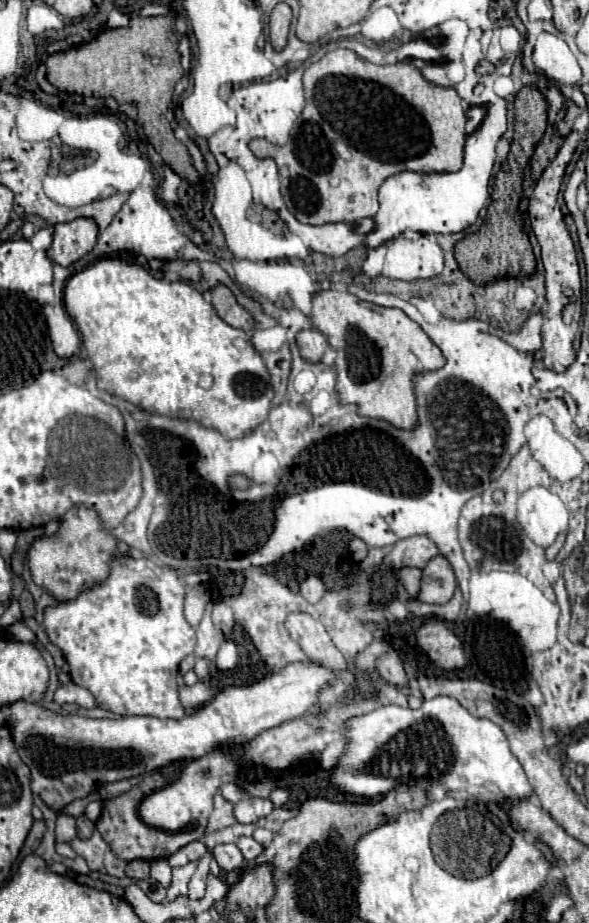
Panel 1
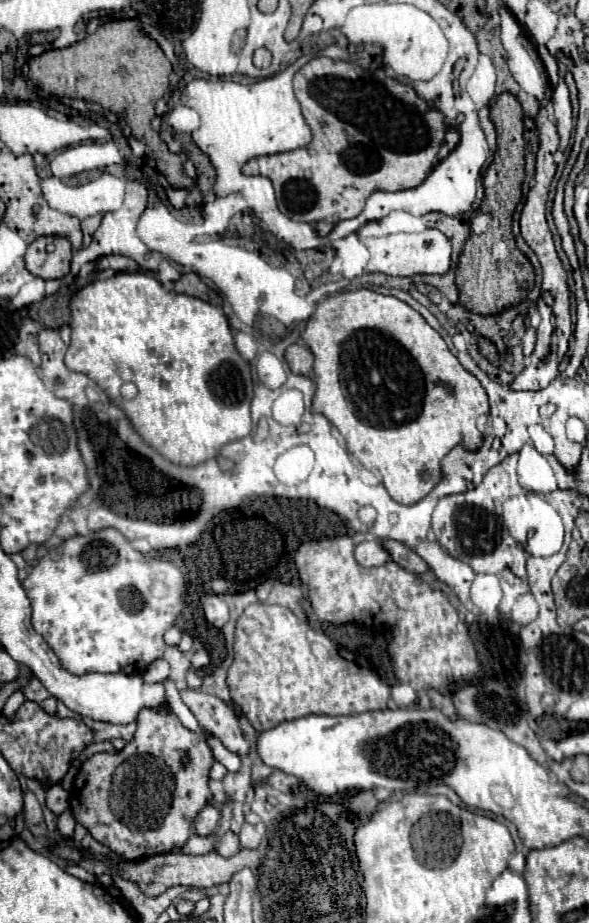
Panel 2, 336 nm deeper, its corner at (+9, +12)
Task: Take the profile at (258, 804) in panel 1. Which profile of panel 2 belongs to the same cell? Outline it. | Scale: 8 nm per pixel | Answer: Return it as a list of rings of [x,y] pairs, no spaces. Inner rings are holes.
[[[207,806],[193,820],[193,832],[199,836],[209,836],[209,834],[213,834],[217,820],[219,820],[219,810],[215,806]]]

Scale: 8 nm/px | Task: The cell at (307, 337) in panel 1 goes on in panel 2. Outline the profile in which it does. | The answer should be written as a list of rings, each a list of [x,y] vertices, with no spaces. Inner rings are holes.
[[[291,344],[285,350],[285,360],[289,364],[289,370],[293,374],[301,374],[301,376],[311,376],[313,370],[313,354],[307,346],[303,344]]]

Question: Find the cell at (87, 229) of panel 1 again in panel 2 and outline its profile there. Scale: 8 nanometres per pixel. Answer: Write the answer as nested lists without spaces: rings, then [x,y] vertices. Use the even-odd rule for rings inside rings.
[[[39,236],[25,254],[27,270],[43,280],[57,280],[69,272],[71,244],[63,236]]]

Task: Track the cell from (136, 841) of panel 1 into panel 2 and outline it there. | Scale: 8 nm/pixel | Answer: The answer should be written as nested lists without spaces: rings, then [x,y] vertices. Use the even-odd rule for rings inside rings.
[[[143,708],[137,718],[135,736],[131,742],[125,744],[121,752],[93,754],[85,760],[71,792],[71,812],[75,820],[91,832],[95,840],[127,860],[169,854],[183,848],[183,844],[191,836],[193,818],[213,800],[213,794],[207,786],[211,764],[213,754],[201,734],[189,732],[173,712],[159,714],[155,710]],[[183,758],[187,760],[187,764],[181,764]]]

